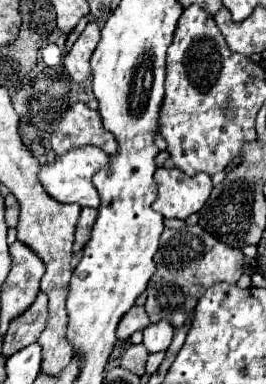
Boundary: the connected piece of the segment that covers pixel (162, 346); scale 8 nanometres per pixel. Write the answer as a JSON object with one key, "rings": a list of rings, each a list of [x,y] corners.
{"rings":[[[159,321],[143,329],[143,345],[151,351],[165,351],[173,339],[173,325],[169,321]]]}

